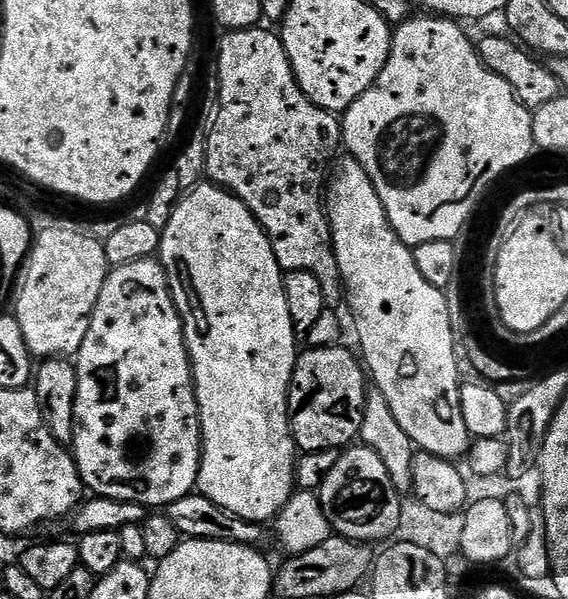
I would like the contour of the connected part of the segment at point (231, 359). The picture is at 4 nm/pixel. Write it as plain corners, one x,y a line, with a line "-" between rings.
215,184
197,186
177,204
170,216
170,224
166,224
166,228
160,235
158,258
165,264
176,262
176,266
167,267
168,289
172,292
176,310
184,322
184,339
188,345
188,356
192,359
192,381
196,387
196,403
200,409
202,457
200,474
196,477
199,493
214,500
214,504
218,504
218,508
226,508
242,520
257,524
271,523
294,492
298,461
296,442
292,438
292,424
288,421
288,387
292,384
292,373
296,367
298,339
294,332
294,324
290,320
290,307
286,304
285,271
281,270
270,240
264,229
258,224
256,217
250,212
250,208
246,208
246,204
242,204
242,200
235,194

